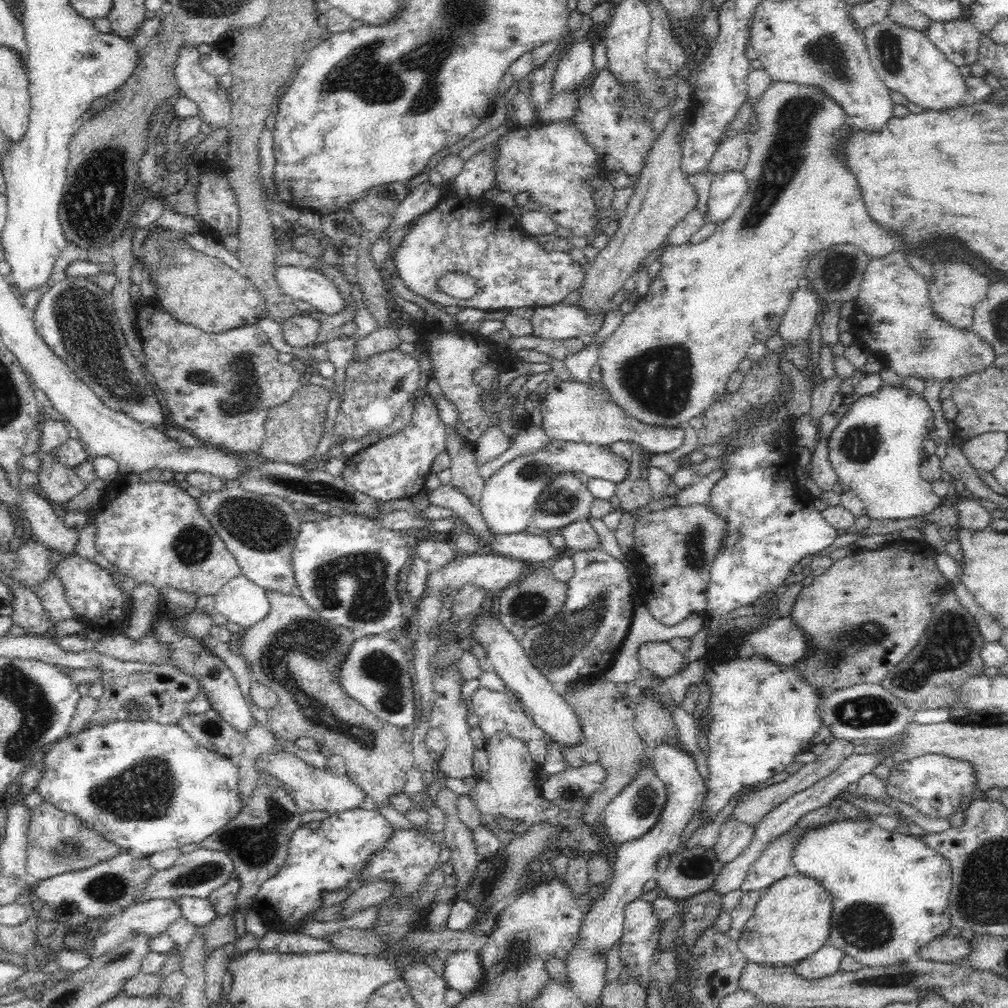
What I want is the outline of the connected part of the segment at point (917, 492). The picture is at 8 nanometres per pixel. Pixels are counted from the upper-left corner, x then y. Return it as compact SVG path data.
M882 385L877 391L874 391L870 395L859 397L854 401L854 404L850 405L846 414L840 419L840 422L834 427L831 435L827 438L829 461L837 474L838 485L841 486L844 484L844 486L849 486L849 488L856 493L856 496L864 501L866 505L866 515L874 520L896 520L900 518L921 517L930 511L934 511L944 500L941 500L939 496L933 493L932 483L924 480L920 474L920 466L927 460L926 453L924 452L924 447L926 443L928 443L927 435L931 430L934 430L934 428L934 412L930 409L924 397L922 398L907 387Z

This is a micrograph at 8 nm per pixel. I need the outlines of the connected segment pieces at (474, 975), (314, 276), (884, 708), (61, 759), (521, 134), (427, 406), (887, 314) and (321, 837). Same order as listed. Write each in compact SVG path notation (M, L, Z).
M470 950L452 951L444 962L444 978L447 988L469 993L479 987L483 979L483 968L479 956Z
M275 266L274 273L279 289L285 296L296 300L304 300L312 306L312 312L324 314L338 314L343 309L343 298L338 287L322 272L314 269L305 269L299 266Z
M854 684L843 689L831 690L818 705L822 725L828 726L838 740L863 738L897 739L913 721L913 712L897 696L882 688L881 684Z
M122 720L106 724L94 724L89 729L83 729L76 736L64 737L60 741L47 747L39 756L43 762L43 771L39 778L35 791L42 797L43 802L51 804L64 812L75 814L79 820L97 834L101 834L104 840L112 844L132 850L139 856L148 857L155 852L162 852L169 848L180 848L184 844L198 844L216 830L224 828L242 808L239 797L239 766L237 760L218 754L216 751L208 750L196 743L179 725L162 725L152 721Z
M560 120L560 122L539 123L530 128L516 127L512 128L504 136L500 136L496 140L497 155L496 156L496 172L494 172L494 185L502 192L508 194L520 194L527 192L530 202L536 202L540 206L540 211L548 216L562 228L568 228L570 237L584 237L588 239L589 234L598 236L601 232L598 227L599 219L596 217L599 208L594 201L594 189L590 187L590 180L598 177L601 170L597 168L598 153L594 150L583 136L583 133L577 128L577 124L573 120Z
M426 393L415 404L408 426L377 443L366 445L358 454L349 457L341 477L358 492L376 500L410 499L425 490L426 477L432 470L434 458L446 449L446 438L446 425L440 419L434 397Z
M892 252L880 258L872 257L862 277L860 292L856 298L856 308L852 314L850 330L855 335L857 344L860 344L869 354L879 355L879 359L885 362L885 368L889 368L902 379L914 377L938 383L950 380L956 384L967 375L993 366L997 354L993 352L990 344L971 329L952 327L950 323L938 317L930 306L928 294L930 294L928 282L916 272L916 268L910 266L904 252Z
M361 807L334 813L322 820L320 827L316 829L310 829L308 826L298 827L290 837L285 863L275 876L260 885L254 897L253 909L266 915L270 930L298 933L302 923L313 920L313 912L318 911L322 904L322 894L342 890L358 878L367 858L386 844L393 830L394 826L382 817L378 810L362 810Z

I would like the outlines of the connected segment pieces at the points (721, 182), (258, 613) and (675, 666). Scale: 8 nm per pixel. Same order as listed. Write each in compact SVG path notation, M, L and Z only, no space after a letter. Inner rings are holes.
M742 171L719 173L714 176L706 204L708 210L703 216L705 222L721 225L728 220L734 214L747 190L747 179Z
M242 574L230 580L216 595L216 614L236 624L241 630L248 630L260 623L270 612L266 590L252 583Z
M648 642L638 648L640 667L648 668L659 678L670 678L684 667L684 654L676 652L667 642Z

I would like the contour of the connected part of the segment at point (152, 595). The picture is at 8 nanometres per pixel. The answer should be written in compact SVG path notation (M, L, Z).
M138 584L131 596L134 612L124 633L137 641L153 628L154 617L159 613L162 603L159 591L150 584Z

